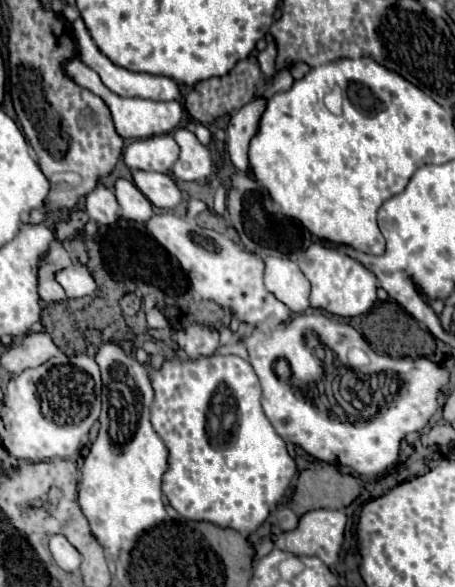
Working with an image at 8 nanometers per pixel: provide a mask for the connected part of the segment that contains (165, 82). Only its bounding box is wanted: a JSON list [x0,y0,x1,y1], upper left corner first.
[73,19,181,101]

